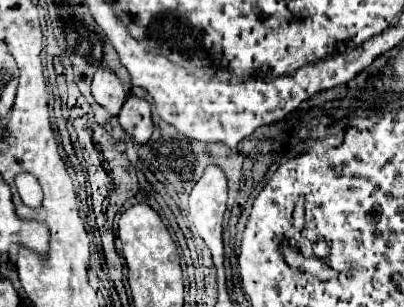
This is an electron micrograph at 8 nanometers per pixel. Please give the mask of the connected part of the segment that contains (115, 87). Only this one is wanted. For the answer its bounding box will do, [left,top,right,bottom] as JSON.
[92,69,126,115]

